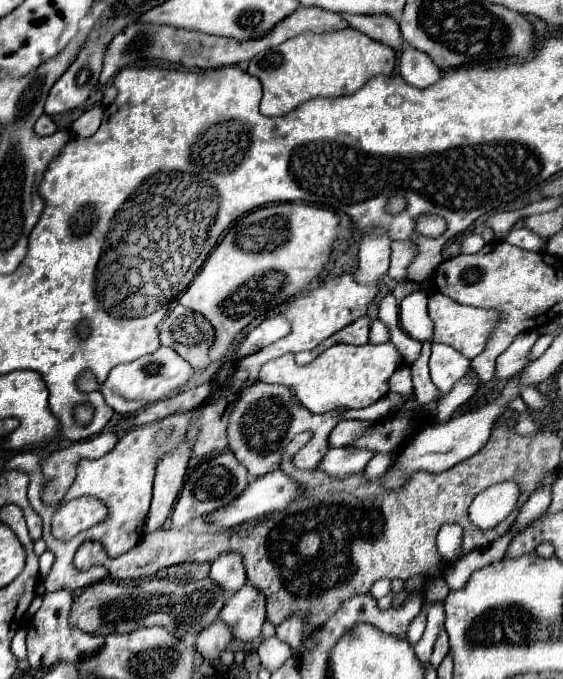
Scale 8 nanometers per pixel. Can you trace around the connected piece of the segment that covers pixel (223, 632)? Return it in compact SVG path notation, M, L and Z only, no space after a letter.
M216 619L212 625L208 625L198 633L196 647L202 653L202 657L218 659L218 655L228 647L230 641L232 641L232 629L224 621Z

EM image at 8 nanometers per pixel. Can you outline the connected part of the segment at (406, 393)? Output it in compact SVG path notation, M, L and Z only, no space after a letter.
M402 365L402 367L396 369L396 373L390 379L390 391L402 395L404 401L412 399L414 387L412 387L412 371L410 371L408 365Z

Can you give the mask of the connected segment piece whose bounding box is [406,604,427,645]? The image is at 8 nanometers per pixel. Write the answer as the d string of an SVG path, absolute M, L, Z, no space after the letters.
M424 604L421 608L420 613L418 613L418 617L410 623L410 627L408 627L408 631L406 631L406 639L408 639L408 643L410 645L414 645L420 637L422 637L422 633L424 633L424 627L426 627L426 617L427 617L427 604Z

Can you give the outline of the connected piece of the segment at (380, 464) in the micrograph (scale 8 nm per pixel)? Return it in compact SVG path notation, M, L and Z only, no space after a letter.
M389 453L376 454L366 465L364 469L365 478L372 481L376 477L384 474L387 468L392 464L393 455Z

